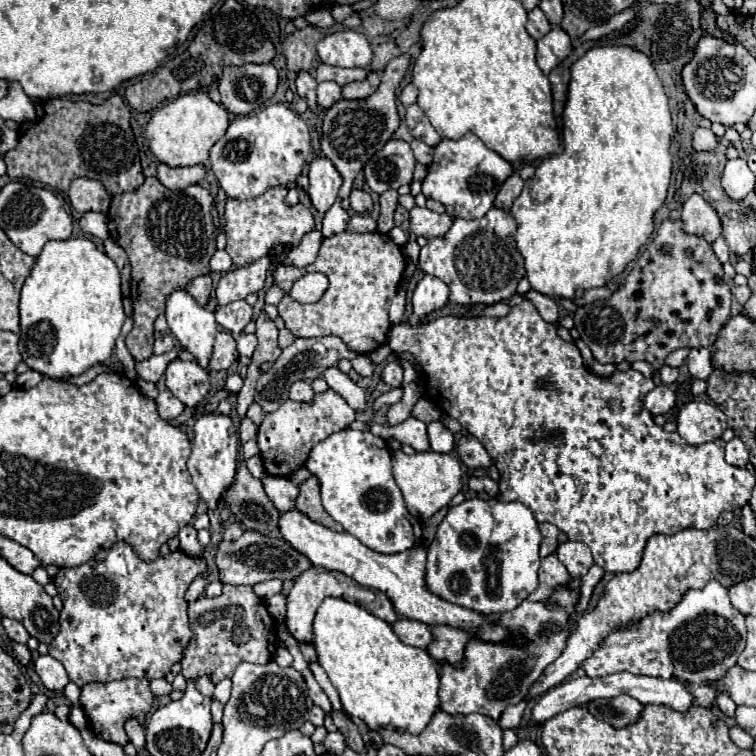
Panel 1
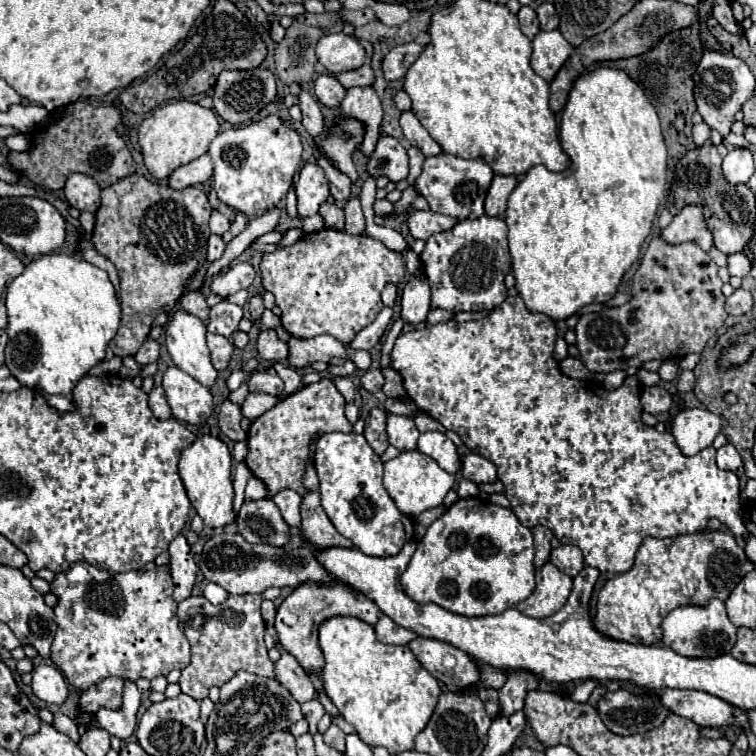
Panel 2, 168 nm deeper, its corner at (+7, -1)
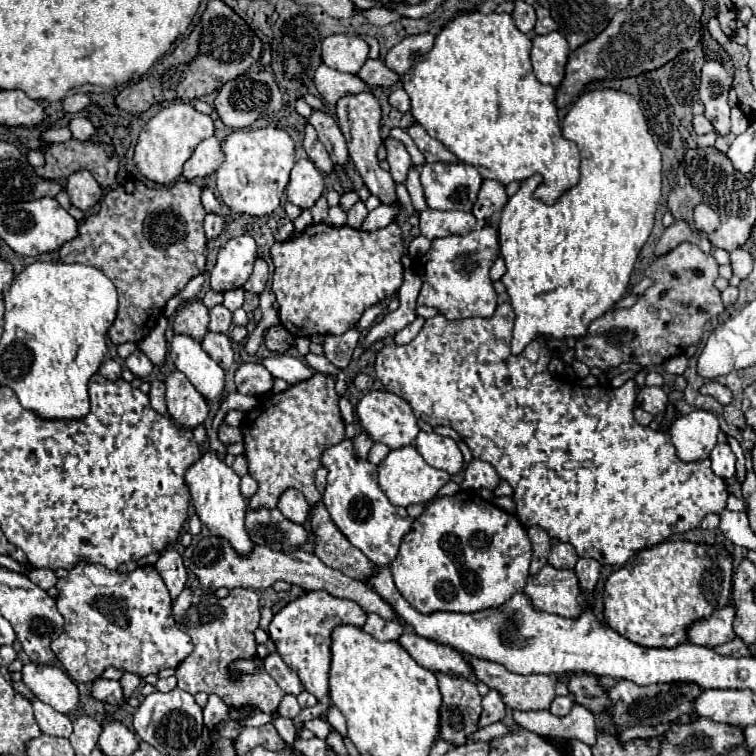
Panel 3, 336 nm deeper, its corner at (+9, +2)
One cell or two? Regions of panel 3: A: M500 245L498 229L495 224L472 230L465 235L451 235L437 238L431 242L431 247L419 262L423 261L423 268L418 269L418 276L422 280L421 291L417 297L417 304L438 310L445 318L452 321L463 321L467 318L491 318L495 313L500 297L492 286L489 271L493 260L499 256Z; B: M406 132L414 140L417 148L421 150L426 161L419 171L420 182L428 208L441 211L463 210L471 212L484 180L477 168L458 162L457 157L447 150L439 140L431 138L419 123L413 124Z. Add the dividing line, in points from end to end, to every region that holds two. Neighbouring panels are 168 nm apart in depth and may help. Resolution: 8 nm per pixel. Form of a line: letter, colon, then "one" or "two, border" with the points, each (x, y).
A: one
B: two, border (457, 162), (435, 161), (426, 163)

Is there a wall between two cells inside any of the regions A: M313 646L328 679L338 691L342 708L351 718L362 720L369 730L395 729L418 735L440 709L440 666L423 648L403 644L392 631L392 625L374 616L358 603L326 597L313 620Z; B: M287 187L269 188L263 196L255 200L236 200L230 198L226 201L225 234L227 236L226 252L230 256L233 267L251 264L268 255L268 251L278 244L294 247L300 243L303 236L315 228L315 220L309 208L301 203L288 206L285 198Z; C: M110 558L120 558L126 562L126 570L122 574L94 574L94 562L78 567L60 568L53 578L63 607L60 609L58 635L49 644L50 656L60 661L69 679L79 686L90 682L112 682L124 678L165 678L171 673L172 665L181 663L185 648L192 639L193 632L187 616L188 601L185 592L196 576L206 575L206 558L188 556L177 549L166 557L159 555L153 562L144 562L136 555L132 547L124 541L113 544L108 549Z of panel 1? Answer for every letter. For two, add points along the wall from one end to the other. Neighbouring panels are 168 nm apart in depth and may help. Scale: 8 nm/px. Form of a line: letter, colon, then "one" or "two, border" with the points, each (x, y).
A: one
B: one
C: one

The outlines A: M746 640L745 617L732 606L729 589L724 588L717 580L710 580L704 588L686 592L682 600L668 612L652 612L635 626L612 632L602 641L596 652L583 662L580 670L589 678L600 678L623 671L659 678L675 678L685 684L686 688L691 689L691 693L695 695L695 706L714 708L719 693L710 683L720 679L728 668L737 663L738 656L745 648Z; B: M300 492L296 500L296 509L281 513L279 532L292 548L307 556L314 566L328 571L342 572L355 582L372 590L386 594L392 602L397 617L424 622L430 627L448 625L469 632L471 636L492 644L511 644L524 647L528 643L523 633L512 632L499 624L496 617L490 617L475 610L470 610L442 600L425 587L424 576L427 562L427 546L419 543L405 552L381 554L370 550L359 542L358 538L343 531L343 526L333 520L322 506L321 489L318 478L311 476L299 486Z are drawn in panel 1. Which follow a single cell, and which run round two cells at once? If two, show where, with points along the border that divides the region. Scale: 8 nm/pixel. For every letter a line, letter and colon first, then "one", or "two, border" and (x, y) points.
A: one
B: two, border (296, 509), (333, 531), (342, 531)

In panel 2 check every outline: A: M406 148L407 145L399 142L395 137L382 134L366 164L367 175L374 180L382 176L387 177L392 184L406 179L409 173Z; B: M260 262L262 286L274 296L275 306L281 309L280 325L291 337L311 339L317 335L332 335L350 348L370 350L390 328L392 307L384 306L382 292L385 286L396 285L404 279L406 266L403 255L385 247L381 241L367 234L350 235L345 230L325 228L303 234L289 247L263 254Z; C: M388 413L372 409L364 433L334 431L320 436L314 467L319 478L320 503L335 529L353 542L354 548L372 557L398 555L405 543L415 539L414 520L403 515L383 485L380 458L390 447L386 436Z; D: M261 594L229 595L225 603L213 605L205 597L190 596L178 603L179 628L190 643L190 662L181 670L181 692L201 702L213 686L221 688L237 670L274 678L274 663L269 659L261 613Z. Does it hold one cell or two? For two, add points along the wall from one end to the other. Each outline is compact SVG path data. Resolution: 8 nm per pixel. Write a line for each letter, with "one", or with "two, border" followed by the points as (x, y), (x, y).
A: one
B: two, border (383, 305), (376, 316), (347, 343)
C: two, border (362, 433), (366, 442), (380, 455)
D: one

